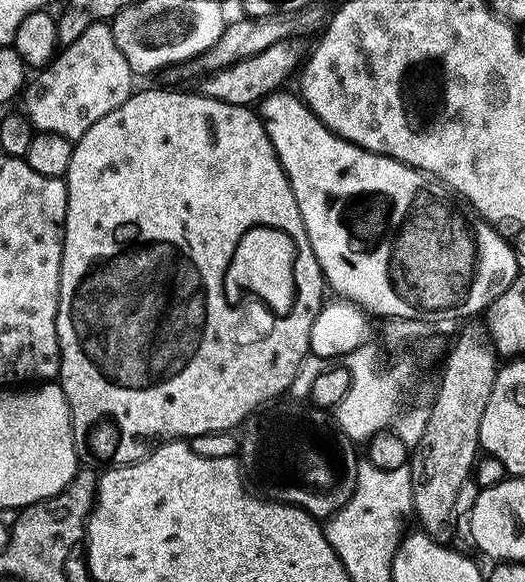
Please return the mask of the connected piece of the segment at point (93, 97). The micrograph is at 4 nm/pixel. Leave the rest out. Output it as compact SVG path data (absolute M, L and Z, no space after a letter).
M106 22L84 28L72 44L55 53L50 65L41 67L35 74L38 75L35 78L33 75L20 98L25 118L35 131L56 132L71 140L84 136L100 116L108 116L108 112L120 108L130 98L136 81L128 60L124 60L124 52L116 48L113 29Z

